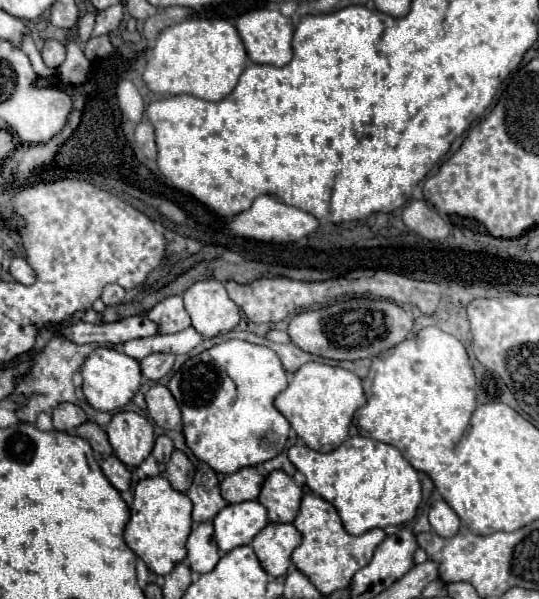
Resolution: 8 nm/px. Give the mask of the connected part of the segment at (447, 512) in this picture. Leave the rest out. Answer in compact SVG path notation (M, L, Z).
M437 500L431 506L431 510L429 510L429 524L443 538L449 538L449 536L457 534L459 526L461 526L457 514L453 512L453 508L445 500Z

